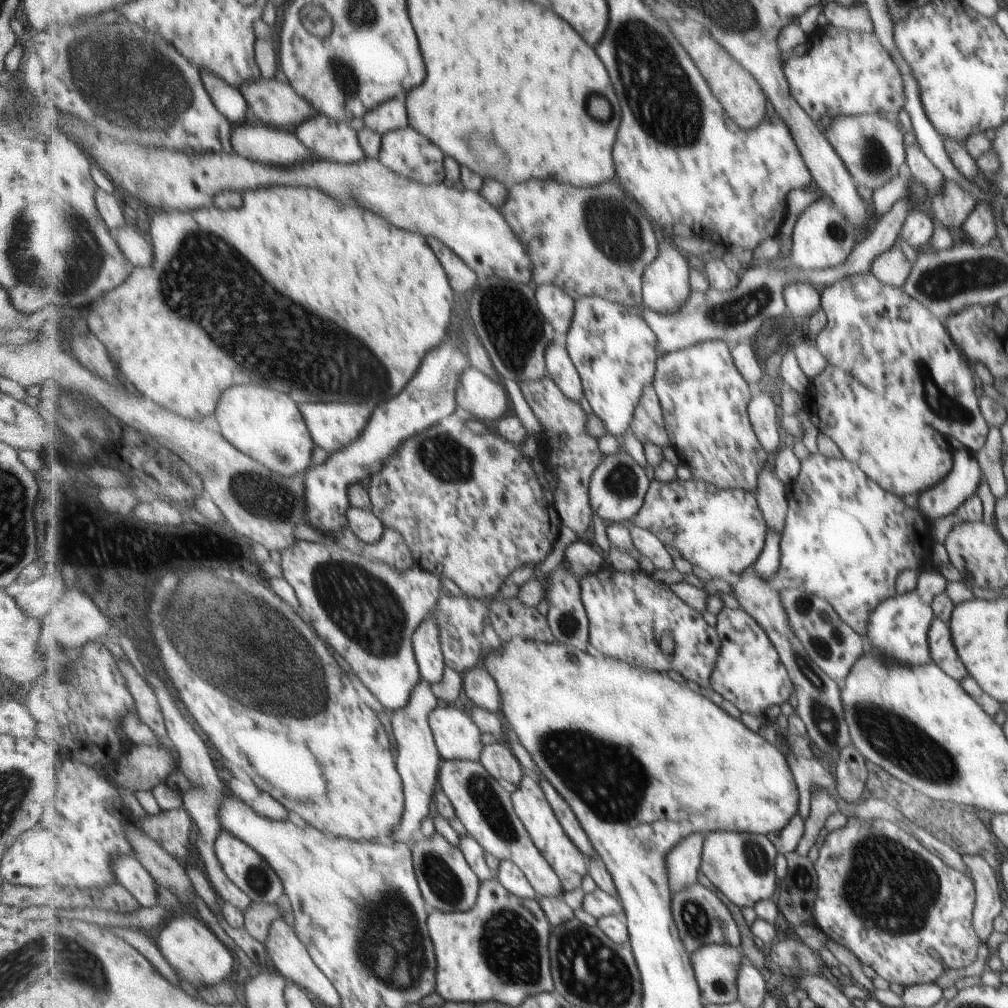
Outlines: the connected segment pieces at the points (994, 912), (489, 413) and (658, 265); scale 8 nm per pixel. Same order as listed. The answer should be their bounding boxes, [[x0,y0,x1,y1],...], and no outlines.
[[962,855,1003,945],[457,367,512,420],[642,242,695,314]]

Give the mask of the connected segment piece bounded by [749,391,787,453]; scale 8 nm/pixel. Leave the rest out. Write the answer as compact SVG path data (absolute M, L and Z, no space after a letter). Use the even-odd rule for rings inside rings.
M755 391L749 402L749 419L767 453L777 451L787 442L779 429L775 405L768 392Z

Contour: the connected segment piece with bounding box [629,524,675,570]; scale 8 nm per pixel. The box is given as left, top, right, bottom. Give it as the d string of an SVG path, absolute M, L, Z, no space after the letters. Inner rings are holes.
M630 524L629 529L636 549L641 555L647 556L655 564L655 568L663 570L675 568L674 557L656 534L637 524Z

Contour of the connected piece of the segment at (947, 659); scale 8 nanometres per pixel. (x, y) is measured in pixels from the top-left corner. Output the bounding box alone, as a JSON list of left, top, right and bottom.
[927,617,968,682]

